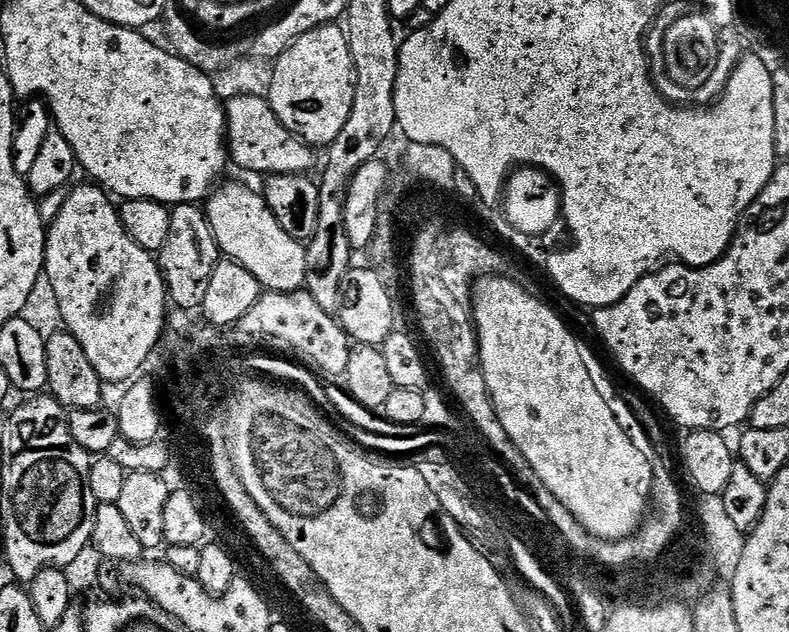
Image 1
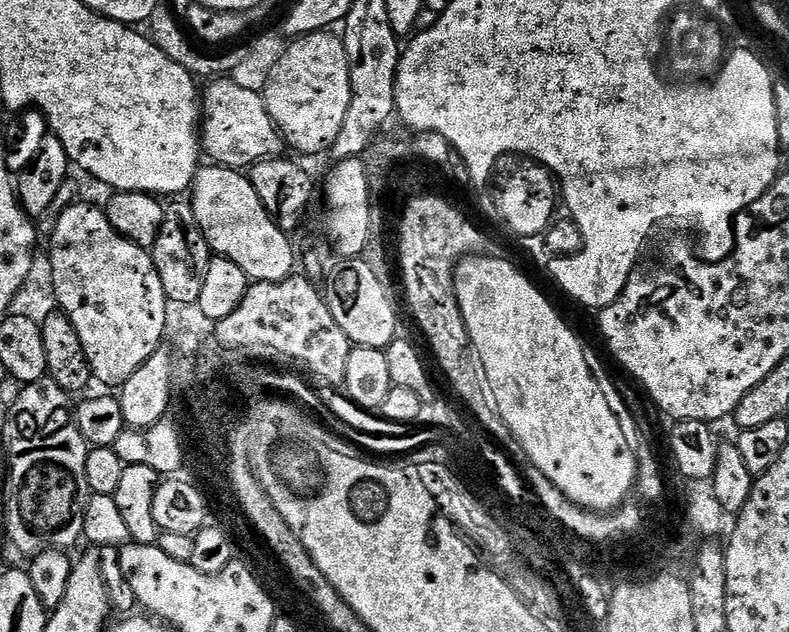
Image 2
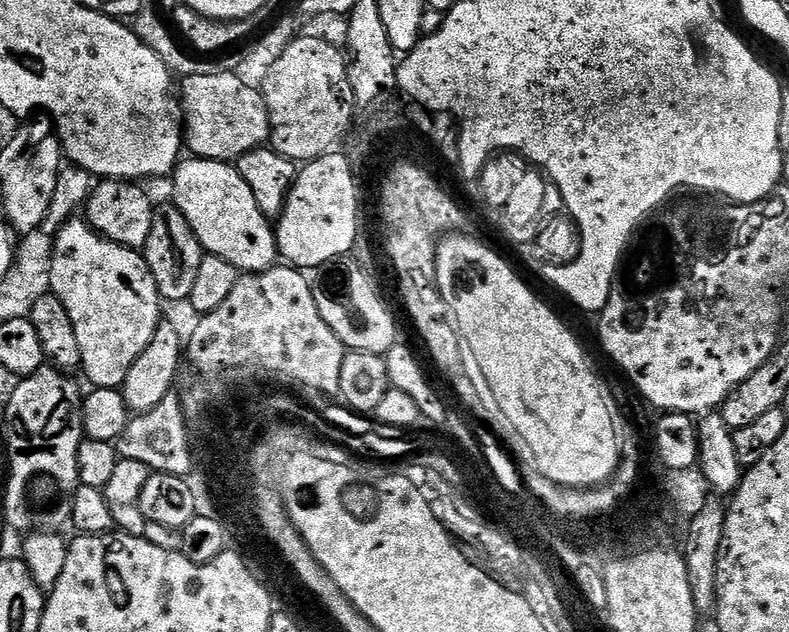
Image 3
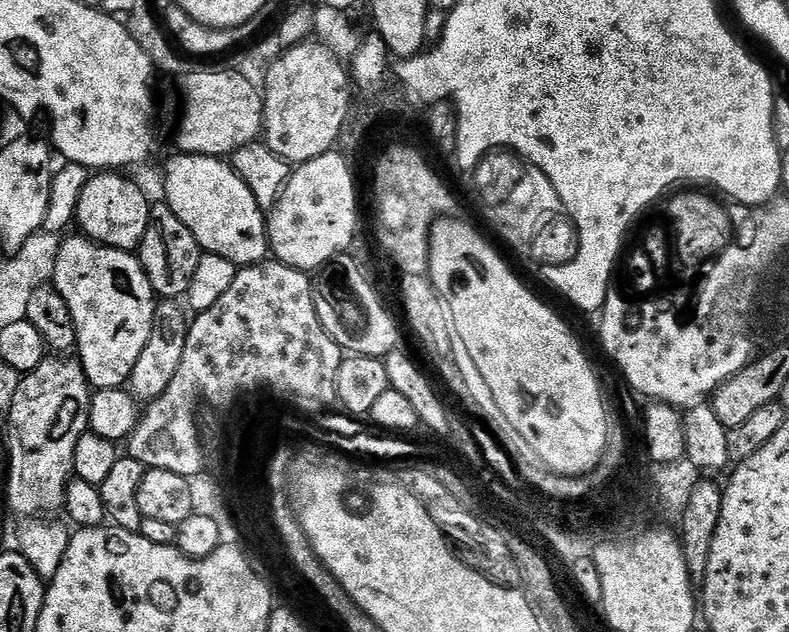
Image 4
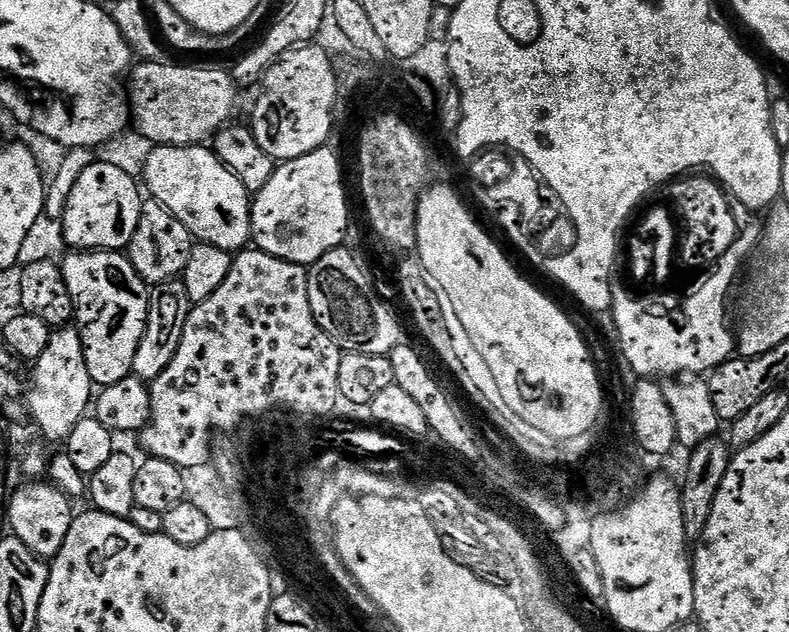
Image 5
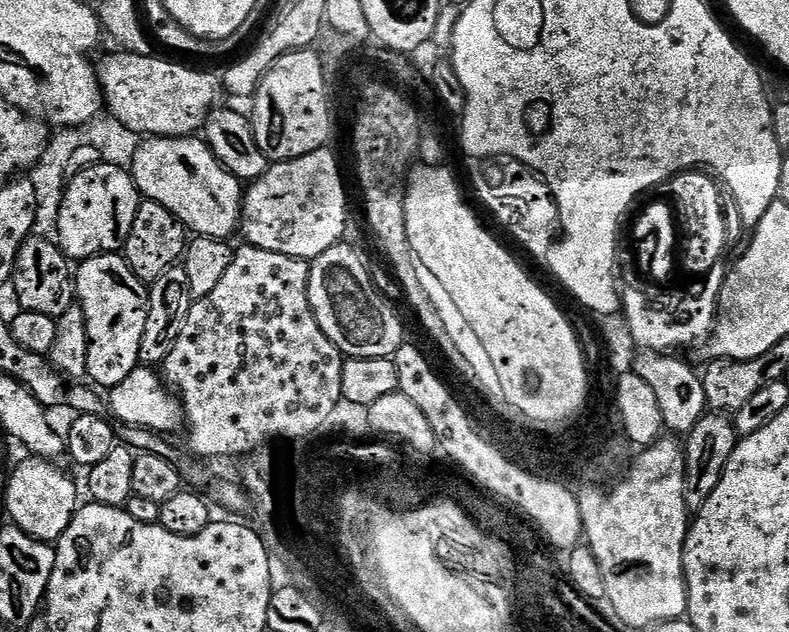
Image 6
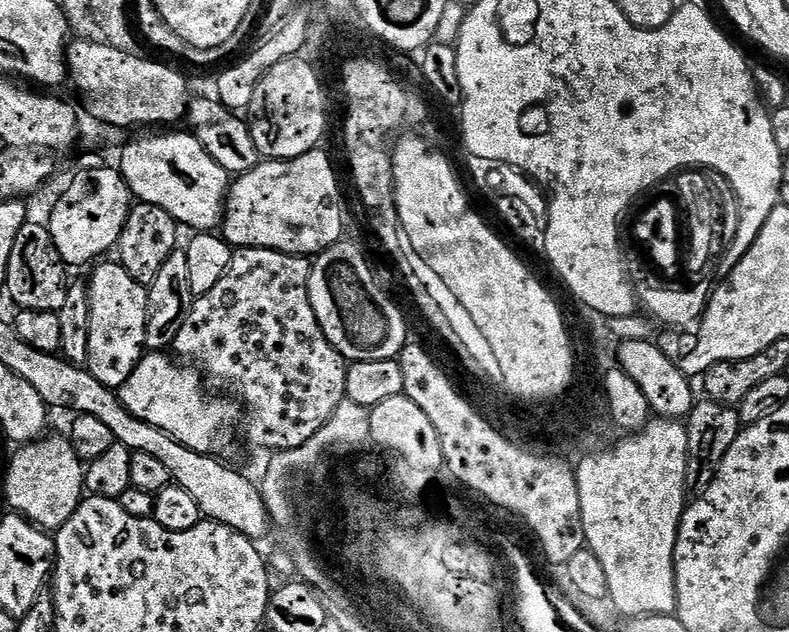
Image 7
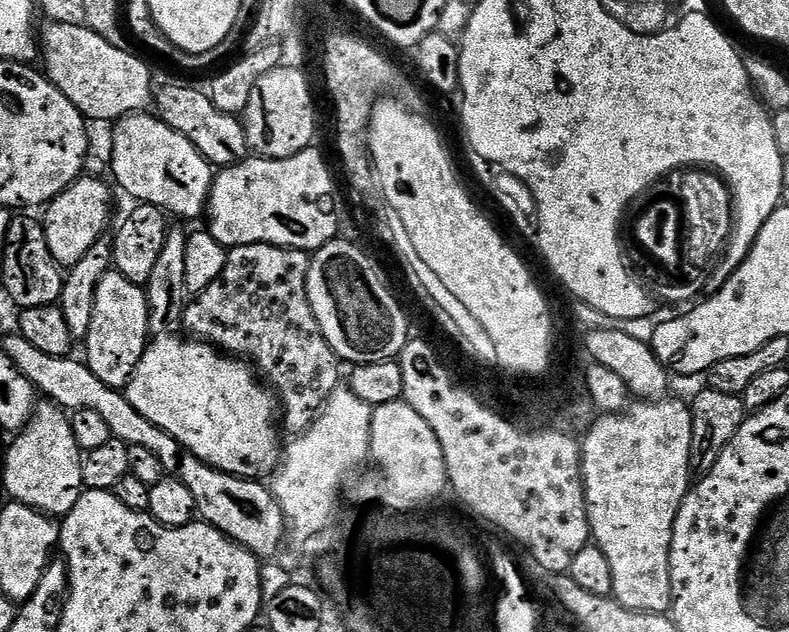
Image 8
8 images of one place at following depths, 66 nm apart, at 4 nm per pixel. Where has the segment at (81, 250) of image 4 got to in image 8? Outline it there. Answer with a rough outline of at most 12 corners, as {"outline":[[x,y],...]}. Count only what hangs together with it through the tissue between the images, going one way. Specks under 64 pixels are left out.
{"outline":[[110,270],[98,284],[90,371],[127,389],[150,343],[147,291]]}

